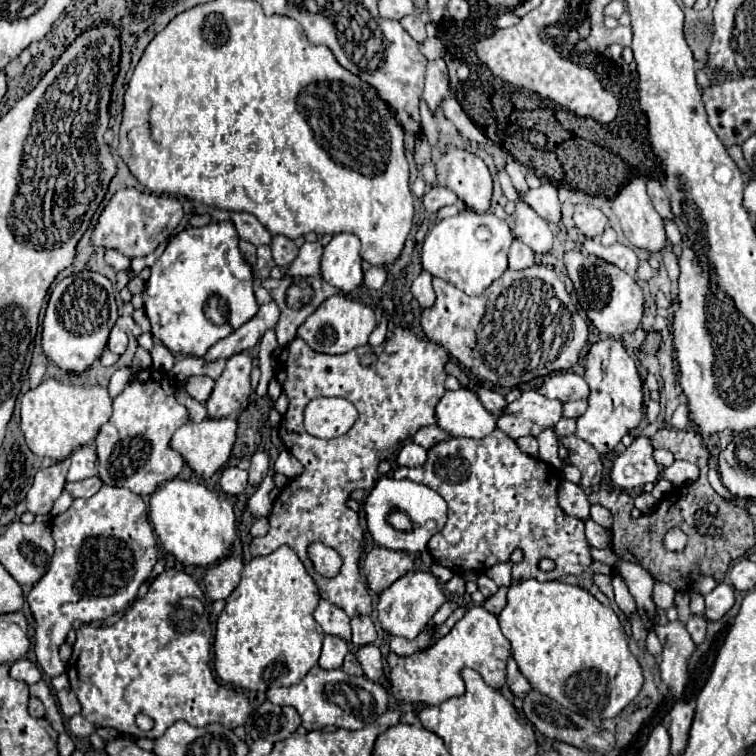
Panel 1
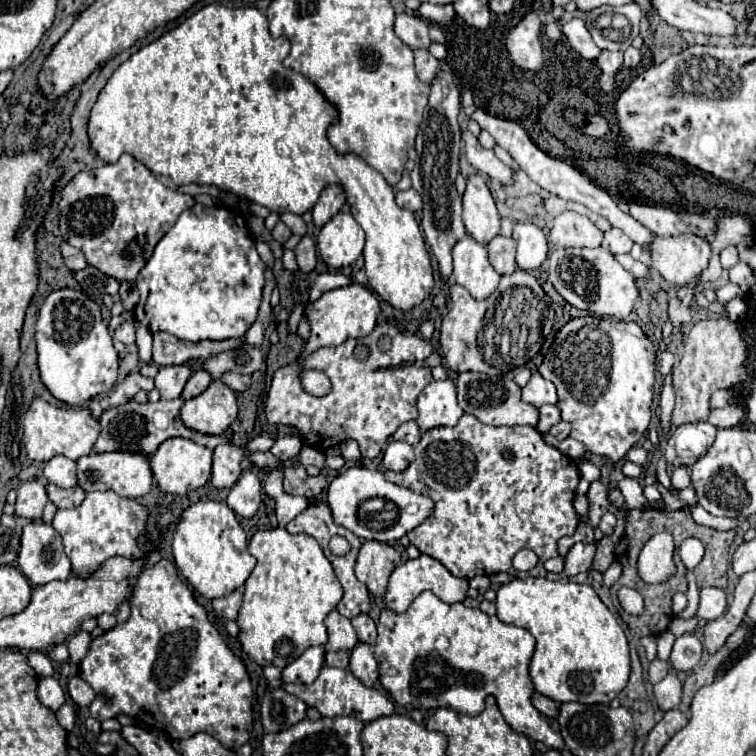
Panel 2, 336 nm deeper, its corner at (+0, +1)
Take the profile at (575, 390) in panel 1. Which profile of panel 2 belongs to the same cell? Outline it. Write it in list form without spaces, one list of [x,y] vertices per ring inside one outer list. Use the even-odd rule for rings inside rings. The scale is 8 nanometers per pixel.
[[[534,372],[528,384],[522,388],[522,400],[540,408],[544,404],[554,404],[558,398],[556,398],[556,388],[552,386],[552,382],[544,380],[540,372]]]

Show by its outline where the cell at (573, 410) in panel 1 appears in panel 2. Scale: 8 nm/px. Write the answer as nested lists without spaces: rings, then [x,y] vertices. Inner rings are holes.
[[[540,406],[540,418],[538,418],[538,424],[536,428],[542,432],[542,434],[548,434],[550,428],[560,422],[560,410],[556,406]]]

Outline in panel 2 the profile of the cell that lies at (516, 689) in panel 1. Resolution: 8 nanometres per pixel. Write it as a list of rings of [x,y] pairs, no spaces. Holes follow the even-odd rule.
[[[538,692],[532,696],[532,704],[536,706],[536,710],[540,710],[542,714],[546,714],[546,716],[550,716],[550,718],[556,718],[556,716],[558,716],[558,712],[556,712],[556,702],[550,700],[550,698],[546,698],[546,696],[542,696],[542,694],[538,694]]]

